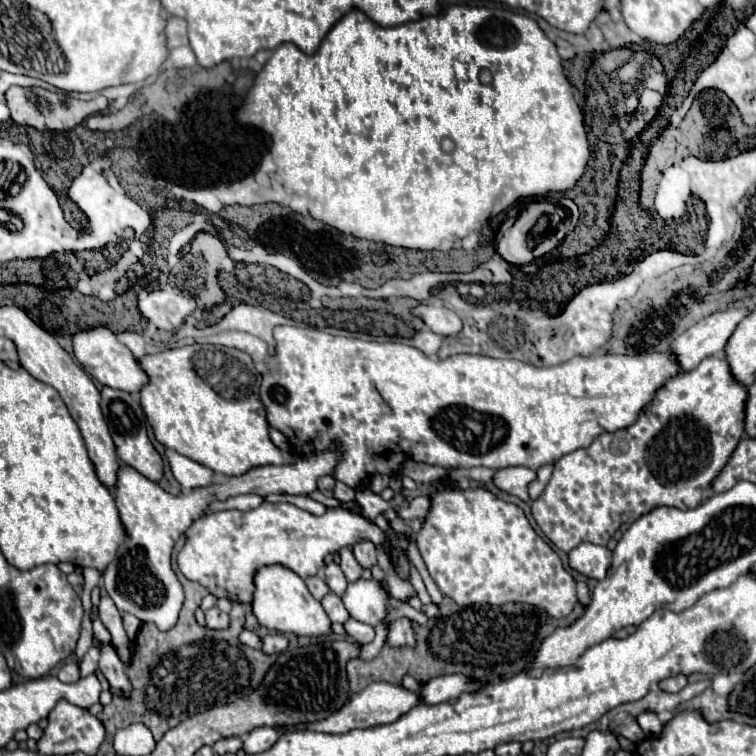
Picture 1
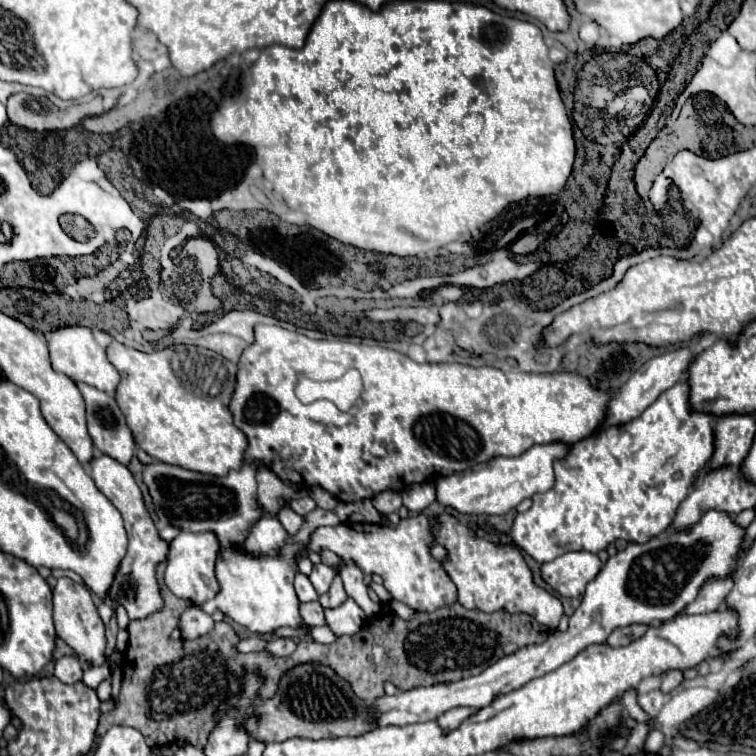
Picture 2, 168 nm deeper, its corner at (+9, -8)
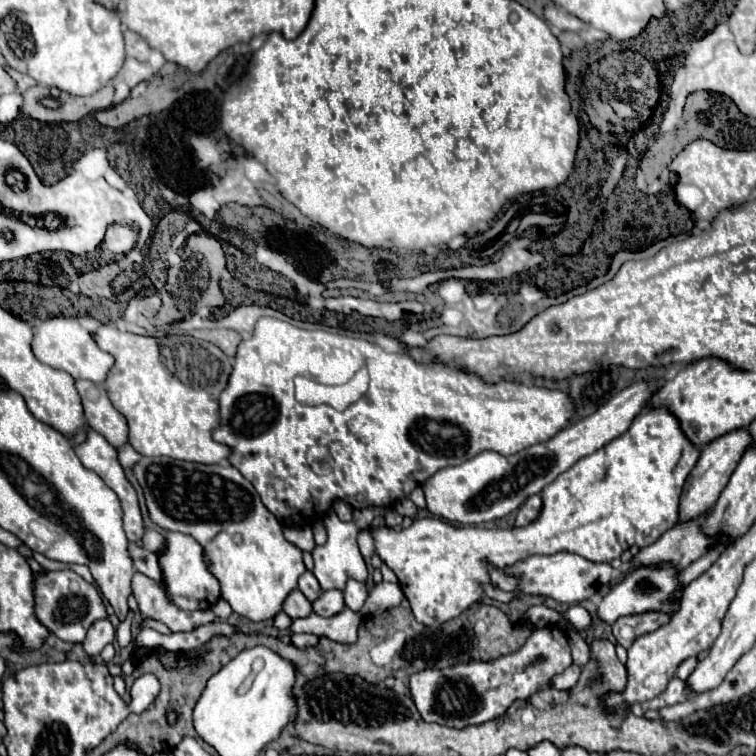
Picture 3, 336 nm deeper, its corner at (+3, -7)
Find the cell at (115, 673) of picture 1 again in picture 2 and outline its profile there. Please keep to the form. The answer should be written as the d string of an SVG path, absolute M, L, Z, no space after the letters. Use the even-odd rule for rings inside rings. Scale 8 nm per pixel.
M59 578L53 588L53 620L61 640L65 640L81 660L87 660L91 666L105 664L105 630L97 614L97 608L91 600L89 590L83 584L75 584L69 578Z

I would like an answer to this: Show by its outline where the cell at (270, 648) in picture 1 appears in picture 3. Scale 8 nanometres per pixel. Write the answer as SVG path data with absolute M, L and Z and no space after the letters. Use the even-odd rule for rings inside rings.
M299 633L299 635L291 635L291 643L299 649L305 649L305 647L313 647L319 643L319 635L313 635L313 633Z

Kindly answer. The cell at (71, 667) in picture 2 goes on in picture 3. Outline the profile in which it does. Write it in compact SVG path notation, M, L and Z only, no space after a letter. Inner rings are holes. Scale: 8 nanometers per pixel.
M99 619L95 621L89 631L87 631L87 637L83 641L83 649L89 657L97 657L101 653L101 649L111 643L115 639L115 629L111 625L109 619Z

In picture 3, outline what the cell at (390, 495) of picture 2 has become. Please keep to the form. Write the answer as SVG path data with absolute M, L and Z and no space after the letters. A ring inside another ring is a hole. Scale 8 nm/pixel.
M371 507L371 509L361 509L355 511L355 519L351 523L343 523L333 511L327 513L325 517L325 527L327 527L327 543L325 545L315 545L315 549L311 551L313 561L315 561L315 569L313 575L317 577L319 585L323 591L329 589L339 589L343 591L347 579L357 579L360 582L367 580L367 565L365 559L357 547L357 533L361 529L367 529L371 525L371 521L375 519L377 513L385 513L387 509L379 509L379 507Z

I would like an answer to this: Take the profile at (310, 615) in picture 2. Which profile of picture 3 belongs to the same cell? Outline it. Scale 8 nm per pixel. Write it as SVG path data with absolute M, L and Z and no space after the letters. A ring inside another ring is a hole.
M295 589L283 601L283 613L287 613L293 619L295 617L303 617L303 615L311 615L313 613L311 611L311 601L299 589Z

